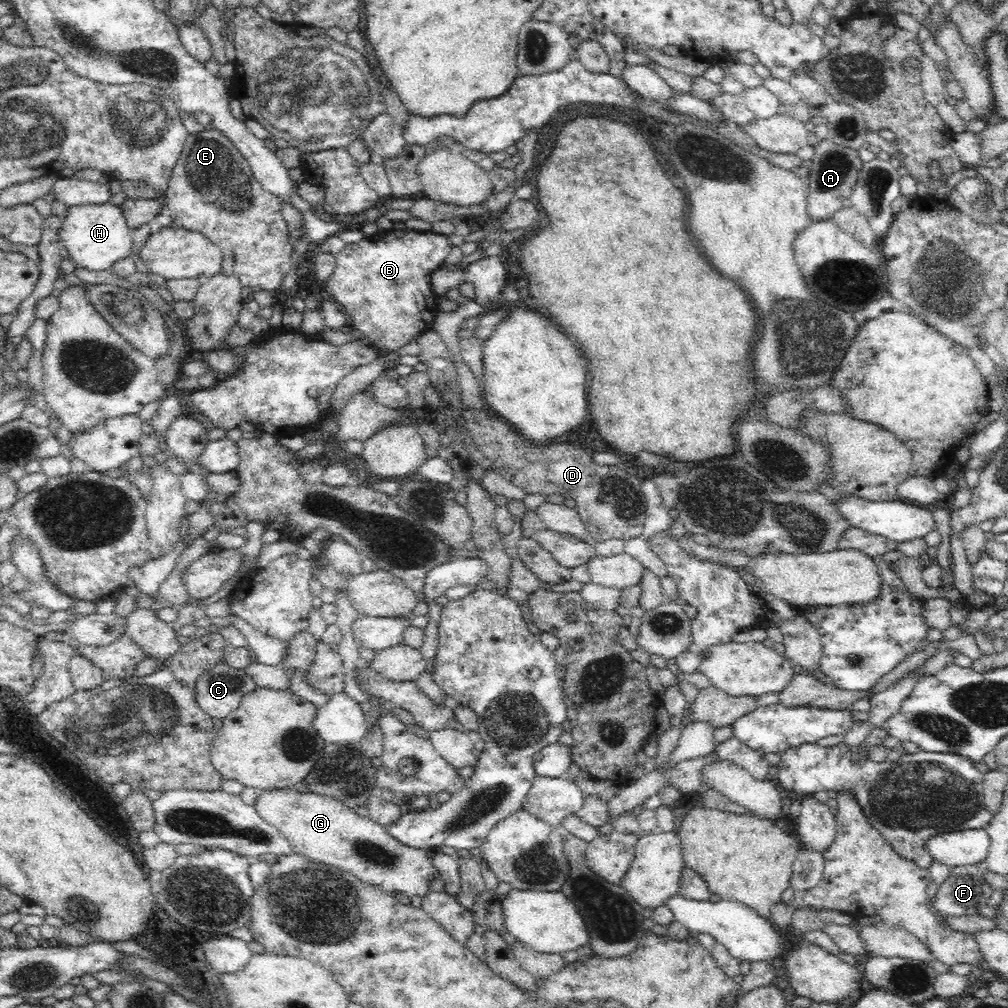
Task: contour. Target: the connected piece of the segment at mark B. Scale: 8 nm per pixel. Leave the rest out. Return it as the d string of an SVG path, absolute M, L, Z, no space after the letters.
M392 229L381 231L377 235L365 236L358 242L346 243L345 247L335 254L336 266L329 280L324 282L330 298L342 305L349 324L364 334L364 342L377 350L386 353L396 351L431 328L434 317L439 311L439 296L430 286L434 271L445 263L444 259L452 242L448 235L435 232L414 232L412 230Z

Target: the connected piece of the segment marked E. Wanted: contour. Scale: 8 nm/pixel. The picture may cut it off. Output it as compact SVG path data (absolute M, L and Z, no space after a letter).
M211 129L198 134L188 134L183 152L174 166L164 197L164 211L173 218L173 225L202 233L223 254L221 273L237 276L242 287L250 287L254 293L264 290L278 294L284 277L291 270L290 233L282 215L281 200L266 193L254 177L248 160L222 132Z

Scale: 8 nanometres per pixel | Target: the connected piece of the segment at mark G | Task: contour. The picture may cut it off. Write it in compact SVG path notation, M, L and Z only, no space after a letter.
M290 788L261 790L254 806L266 822L290 841L296 854L312 862L334 865L368 885L380 887L384 892L392 895L400 892L409 898L428 896L428 882L438 876L431 851L398 842L386 832L385 826L358 815L334 797Z

